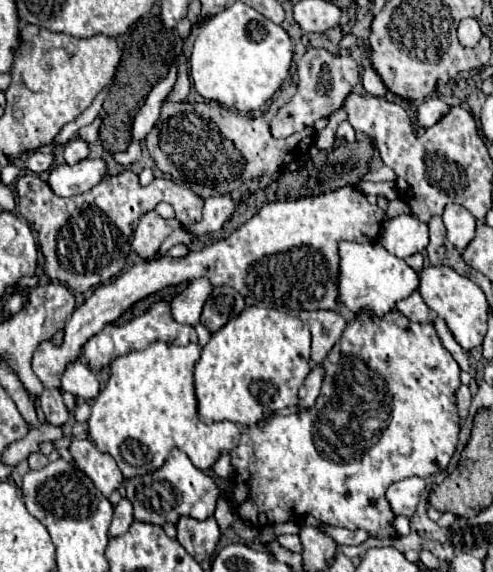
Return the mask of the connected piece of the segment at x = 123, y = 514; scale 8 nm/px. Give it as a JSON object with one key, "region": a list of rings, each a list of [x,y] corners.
{"region":[[[121,499],[119,505],[115,507],[115,515],[113,515],[113,523],[109,527],[109,535],[111,537],[119,537],[123,533],[127,533],[127,529],[131,527],[131,523],[135,521],[133,517],[133,507],[131,507],[131,501],[129,499]]]}

